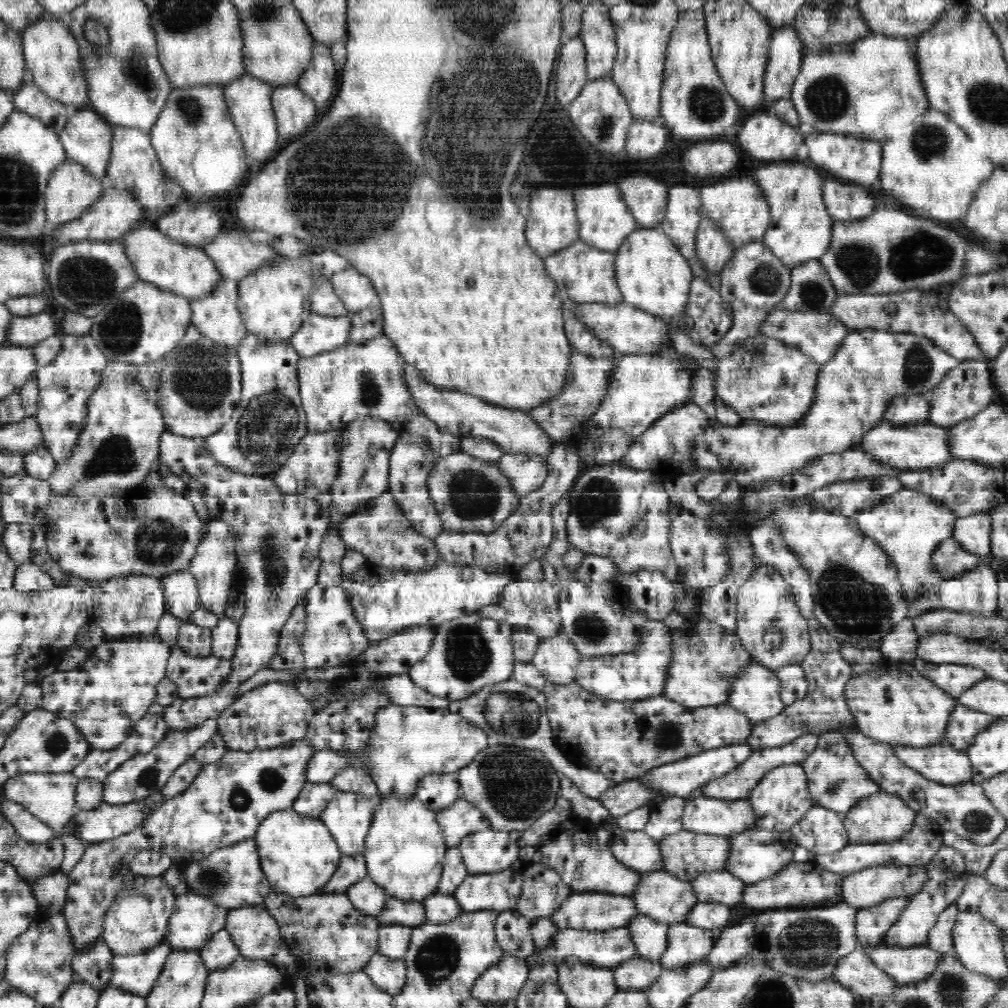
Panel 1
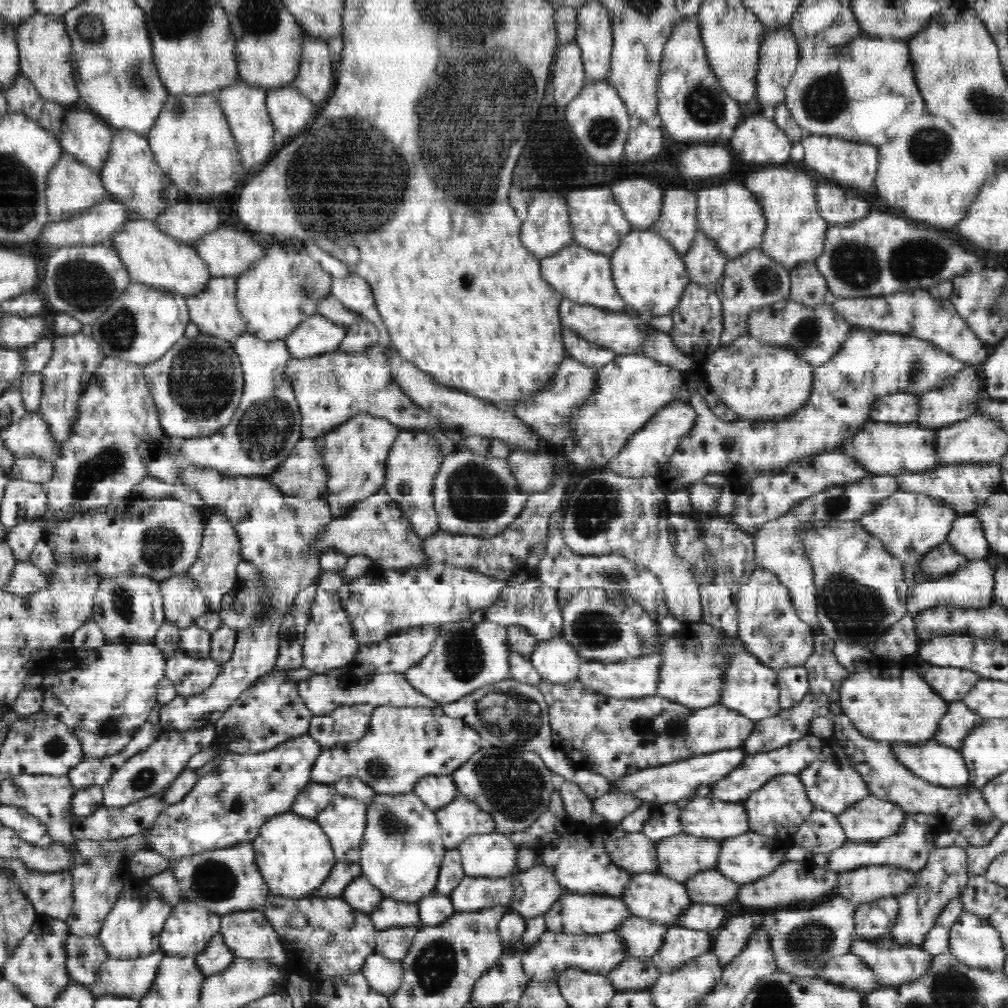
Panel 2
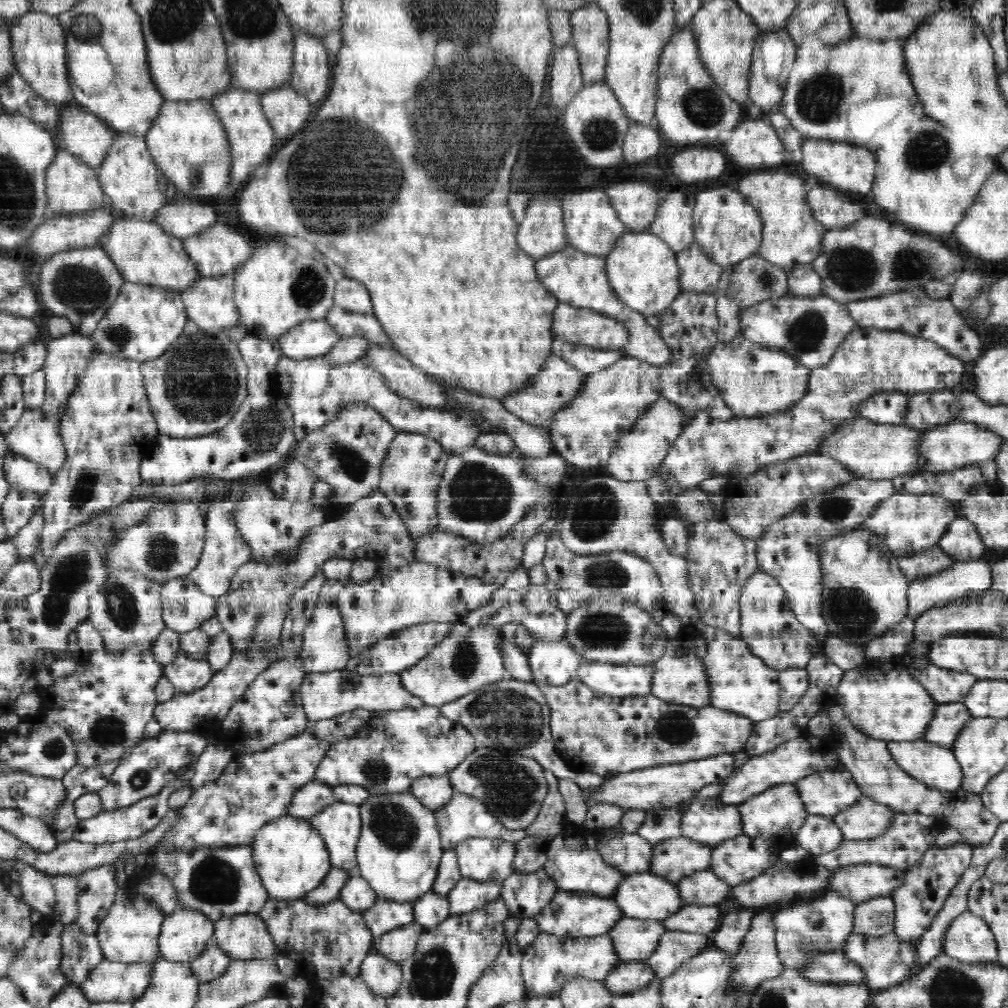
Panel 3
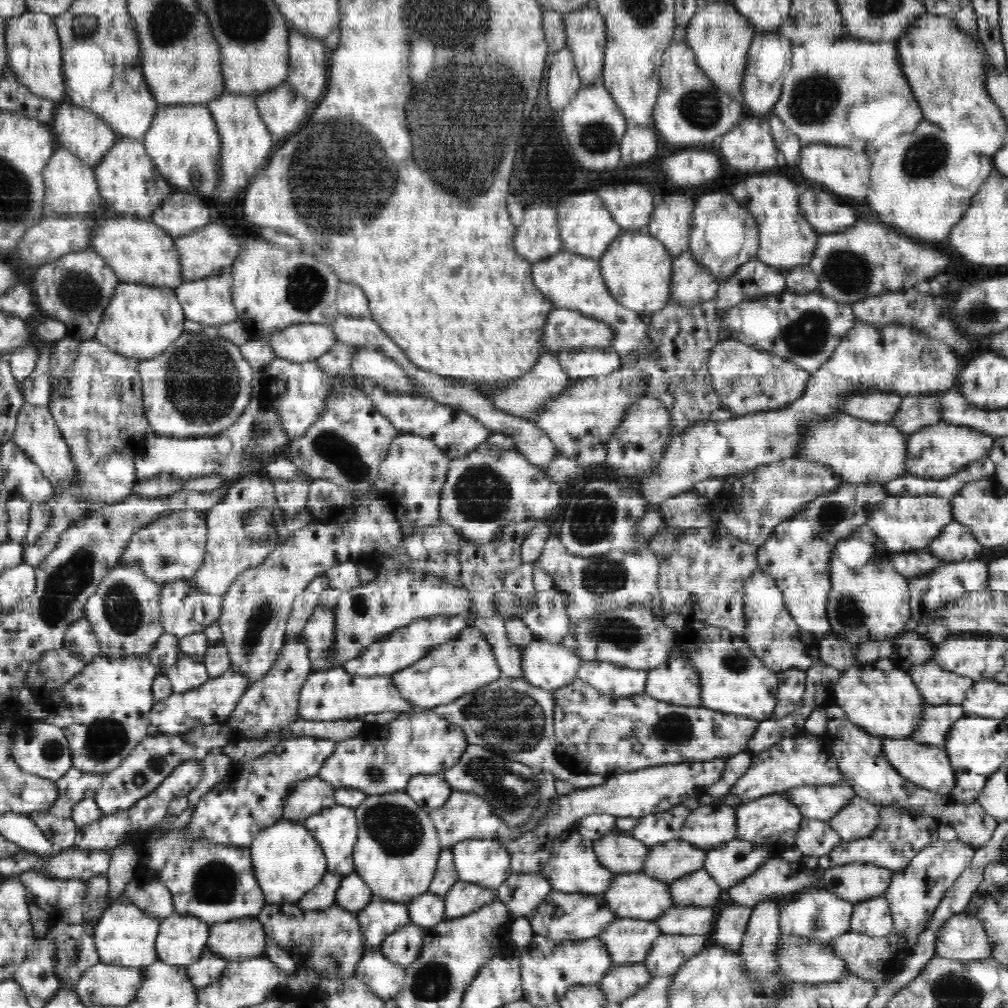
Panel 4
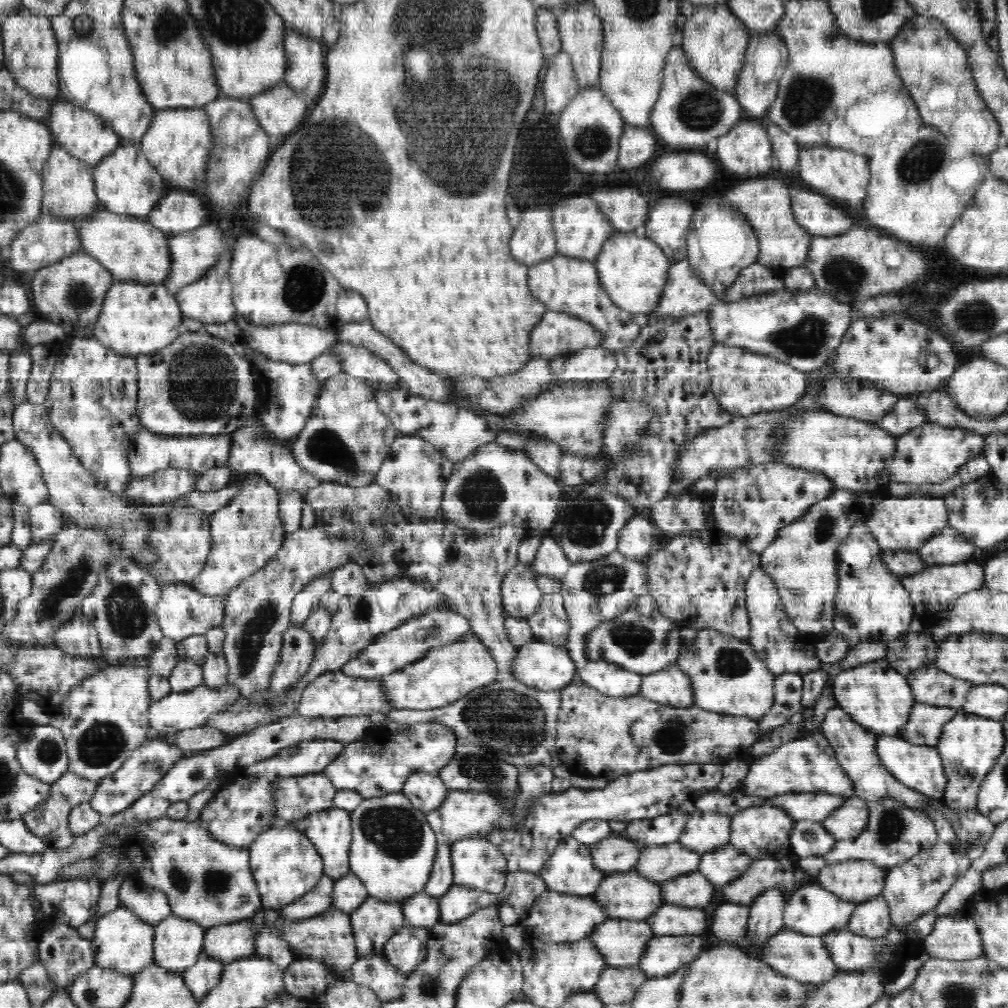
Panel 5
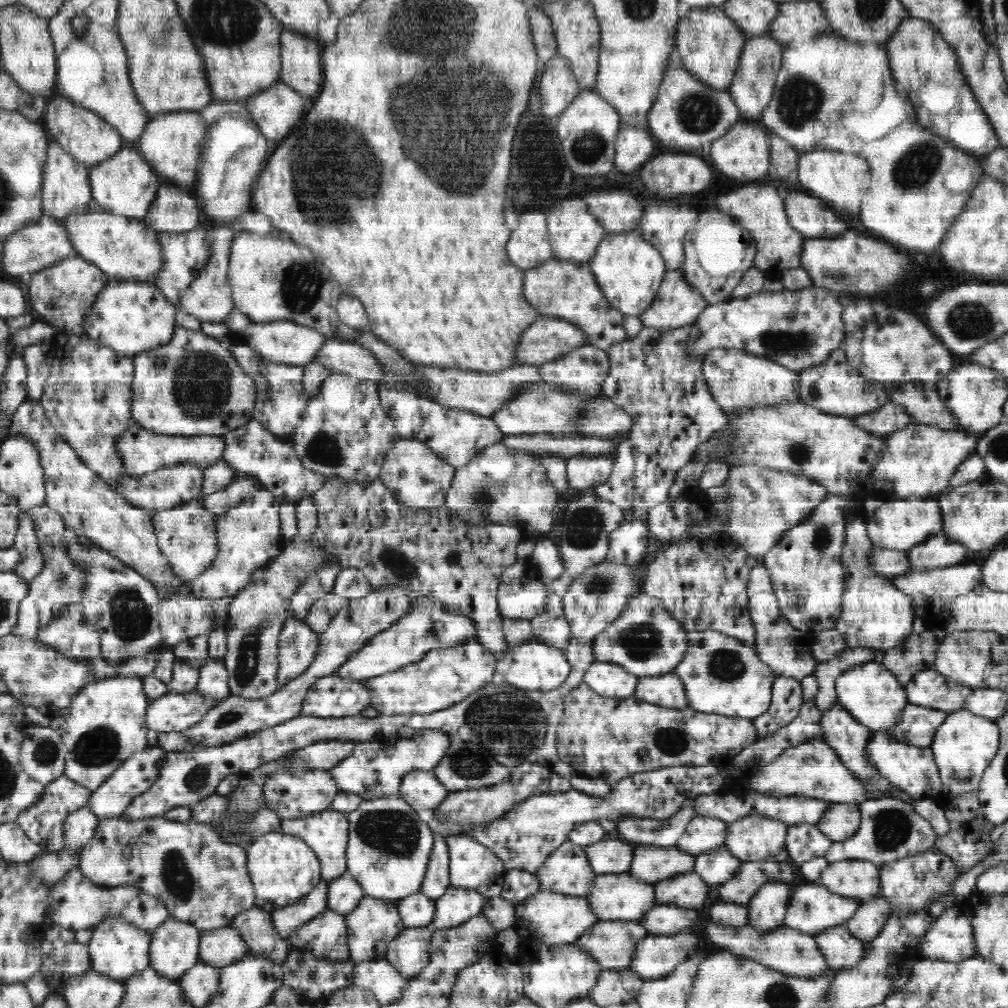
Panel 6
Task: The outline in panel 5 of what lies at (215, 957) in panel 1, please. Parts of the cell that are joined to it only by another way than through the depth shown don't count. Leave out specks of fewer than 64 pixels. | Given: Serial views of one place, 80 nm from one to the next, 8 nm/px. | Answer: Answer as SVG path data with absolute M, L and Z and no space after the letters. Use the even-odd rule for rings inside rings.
M202 954L194 966L184 970L184 982L198 1002L220 982L224 965L222 961Z

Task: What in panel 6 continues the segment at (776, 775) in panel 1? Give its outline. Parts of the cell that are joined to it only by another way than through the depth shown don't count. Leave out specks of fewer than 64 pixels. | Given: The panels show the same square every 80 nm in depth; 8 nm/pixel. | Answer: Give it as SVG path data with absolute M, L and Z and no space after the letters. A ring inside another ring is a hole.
M757 814L744 816L727 826L724 847L742 862L789 859L785 838L788 825Z

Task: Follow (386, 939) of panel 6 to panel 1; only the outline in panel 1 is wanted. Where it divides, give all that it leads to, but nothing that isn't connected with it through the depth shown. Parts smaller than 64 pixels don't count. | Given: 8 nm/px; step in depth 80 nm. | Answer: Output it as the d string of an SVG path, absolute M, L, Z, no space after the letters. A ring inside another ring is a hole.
M393 897L386 900L386 906L382 908L382 912L375 918L382 926L396 923L397 925L414 928L427 922L423 902L404 901Z

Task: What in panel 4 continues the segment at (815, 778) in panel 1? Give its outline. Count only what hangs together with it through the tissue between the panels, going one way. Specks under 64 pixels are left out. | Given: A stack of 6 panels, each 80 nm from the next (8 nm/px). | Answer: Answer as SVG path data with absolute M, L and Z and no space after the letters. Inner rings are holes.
M844 778L844 784L824 786L804 784L788 789L787 801L798 809L804 819L827 821L857 795Z

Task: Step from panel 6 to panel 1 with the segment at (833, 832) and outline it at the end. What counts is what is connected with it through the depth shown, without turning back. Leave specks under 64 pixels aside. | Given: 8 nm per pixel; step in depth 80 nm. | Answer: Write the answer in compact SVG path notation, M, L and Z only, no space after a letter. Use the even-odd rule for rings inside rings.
M879 790L841 815L850 843L881 843L895 841L910 831L917 812L908 808L899 796Z

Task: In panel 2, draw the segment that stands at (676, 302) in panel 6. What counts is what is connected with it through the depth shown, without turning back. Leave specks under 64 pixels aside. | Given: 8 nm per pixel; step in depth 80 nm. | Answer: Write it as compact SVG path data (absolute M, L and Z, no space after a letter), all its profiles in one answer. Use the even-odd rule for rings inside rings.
M701 232L696 233L691 247L686 254L681 255L681 259L686 267L689 282L710 289L714 289L714 284L724 274L728 262L716 243Z

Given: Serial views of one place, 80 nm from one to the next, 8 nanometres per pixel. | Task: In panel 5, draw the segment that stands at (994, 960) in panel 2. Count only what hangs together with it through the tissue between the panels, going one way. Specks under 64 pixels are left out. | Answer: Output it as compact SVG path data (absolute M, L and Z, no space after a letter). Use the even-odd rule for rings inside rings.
M970 915L939 917L931 934L922 943L928 957L967 961L984 956L982 937L976 920Z

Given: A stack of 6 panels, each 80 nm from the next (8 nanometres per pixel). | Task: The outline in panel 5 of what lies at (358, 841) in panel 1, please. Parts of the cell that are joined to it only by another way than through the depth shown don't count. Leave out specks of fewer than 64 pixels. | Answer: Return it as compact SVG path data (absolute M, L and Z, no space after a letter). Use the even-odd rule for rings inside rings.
M331 806L326 810L322 810L322 812L315 812L309 814L306 818L295 821L285 821L276 814L271 818L269 826L274 828L293 828L303 832L323 858L324 875L336 880L350 873L349 852L351 851L352 827L351 814L348 810Z

